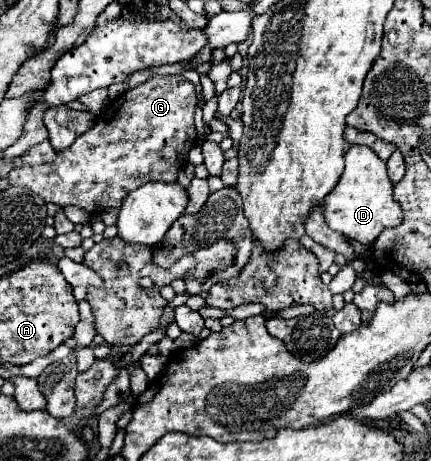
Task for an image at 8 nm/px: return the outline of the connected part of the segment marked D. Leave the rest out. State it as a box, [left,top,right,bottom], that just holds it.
[320,145,402,247]

